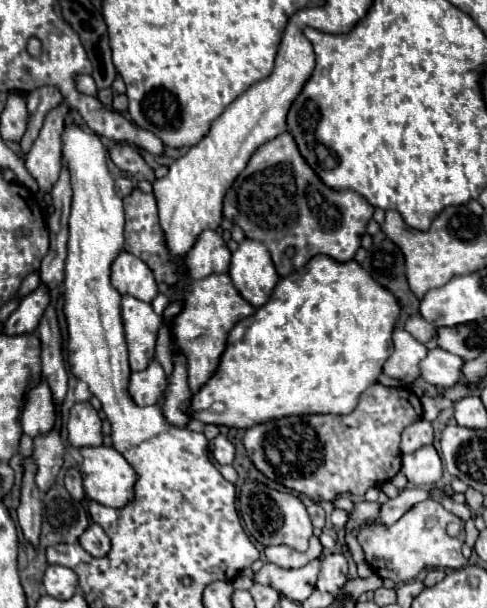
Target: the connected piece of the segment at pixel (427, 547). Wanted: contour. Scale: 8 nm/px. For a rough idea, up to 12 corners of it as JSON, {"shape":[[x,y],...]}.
{"shape":[[435,501],[361,525],[367,565],[395,583],[461,569],[461,519]]}

